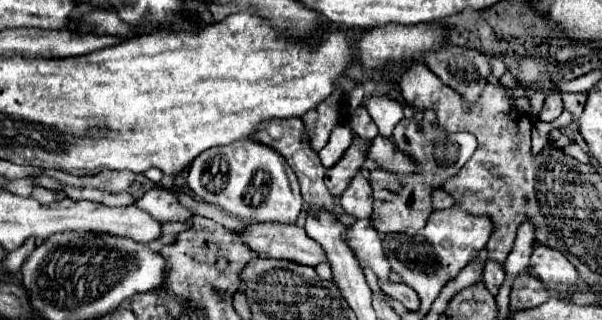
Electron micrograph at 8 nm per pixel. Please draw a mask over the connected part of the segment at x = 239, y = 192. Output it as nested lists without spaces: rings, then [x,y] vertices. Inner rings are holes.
[[[240,139],[200,153],[190,163],[186,181],[196,197],[250,223],[296,223],[302,211],[300,185],[290,165],[286,165],[280,153],[254,139]]]

